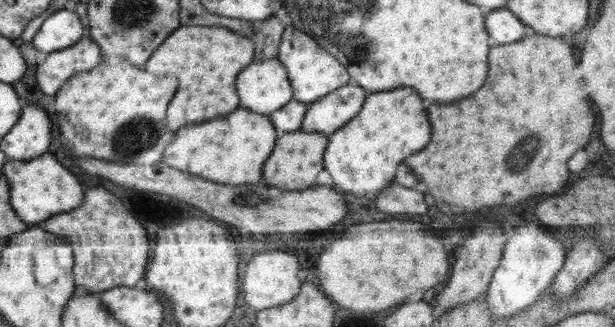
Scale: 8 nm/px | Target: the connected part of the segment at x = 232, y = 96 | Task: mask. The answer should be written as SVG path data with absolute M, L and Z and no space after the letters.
M180 26L160 44L160 48L156 48L152 56L145 62L146 72L152 72L156 76L174 76L180 82L176 98L172 98L172 102L170 102L170 112L166 114L168 132L176 132L188 124L198 124L198 122L226 116L239 107L239 96L236 94L234 82L236 82L240 70L244 70L252 60L255 60L255 48L252 44L254 42L248 40L248 36L232 34L229 29L222 30L220 27L208 26Z

